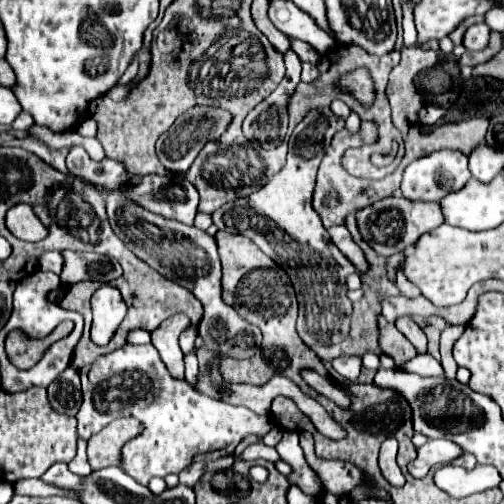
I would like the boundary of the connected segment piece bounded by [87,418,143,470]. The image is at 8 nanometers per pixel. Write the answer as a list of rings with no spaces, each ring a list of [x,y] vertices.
[[[117,418],[109,426],[93,435],[87,442],[87,457],[92,470],[105,466],[119,466],[121,446],[141,434],[143,424],[135,418]]]

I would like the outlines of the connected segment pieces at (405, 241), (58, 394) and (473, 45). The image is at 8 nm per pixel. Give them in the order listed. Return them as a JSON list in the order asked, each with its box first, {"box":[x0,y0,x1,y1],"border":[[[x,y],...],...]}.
[{"box":[355,196,443,256],"border":[[[403,196],[395,198],[383,198],[373,202],[371,206],[365,206],[361,210],[355,212],[357,218],[357,228],[363,236],[363,240],[379,254],[379,256],[393,256],[397,252],[401,252],[403,248],[411,246],[417,242],[417,238],[425,232],[431,232],[433,228],[443,224],[443,216],[441,216],[441,208],[437,202],[413,202],[407,200]]]},{"box":[47,368,81,416],"border":[[[65,368],[61,376],[47,388],[49,392],[49,402],[55,412],[75,416],[79,406],[81,406],[81,384],[75,368]]]},{"box":[463,24,489,50],"border":[[[475,24],[471,28],[467,28],[465,36],[463,36],[463,46],[467,50],[481,50],[487,46],[487,40],[489,40],[489,28],[485,24]]]}]

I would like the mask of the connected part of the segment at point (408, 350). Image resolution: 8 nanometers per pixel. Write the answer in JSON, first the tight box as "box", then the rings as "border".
{"box":[379,316,415,364],"border":[[[383,316],[379,318],[379,346],[397,364],[403,364],[415,356],[413,344],[395,328],[395,324],[387,322]]]}

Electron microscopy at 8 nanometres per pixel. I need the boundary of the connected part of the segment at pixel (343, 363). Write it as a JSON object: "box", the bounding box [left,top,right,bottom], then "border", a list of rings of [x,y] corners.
{"box":[331,356,361,382],"border":[[[339,356],[331,360],[331,366],[335,368],[337,374],[347,378],[349,382],[355,382],[361,372],[361,356]]]}

